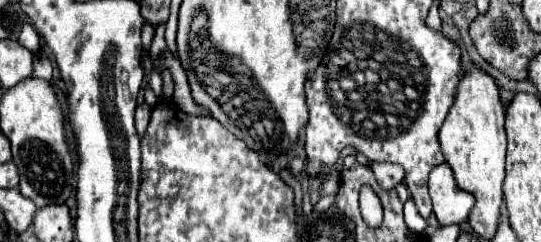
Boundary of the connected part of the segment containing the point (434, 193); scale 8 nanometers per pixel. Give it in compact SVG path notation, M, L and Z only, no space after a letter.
M441 163L431 171L429 195L439 225L457 225L467 221L469 211L475 203L471 193L457 187L453 179L453 171L447 163Z

